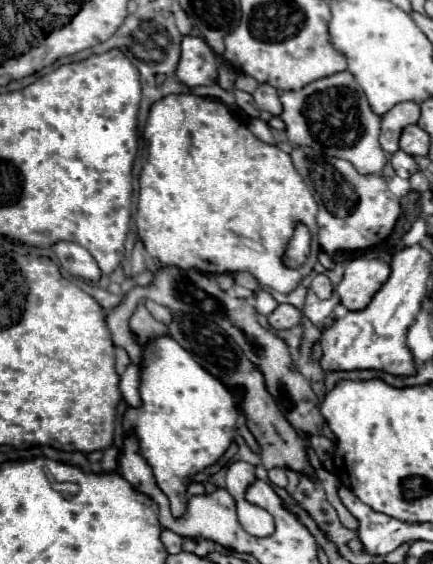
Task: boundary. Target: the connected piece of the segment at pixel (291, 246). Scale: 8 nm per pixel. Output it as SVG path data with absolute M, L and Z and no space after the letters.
M298 225L292 241L288 243L284 263L288 267L300 267L300 265L306 263L308 253L310 253L310 233L308 233L308 229L304 225Z

